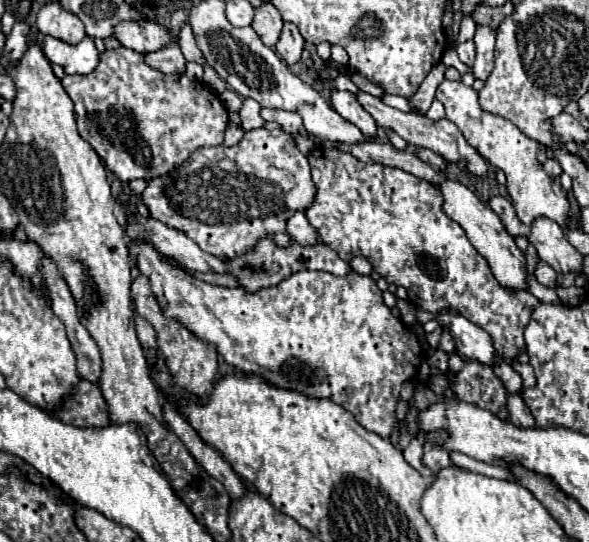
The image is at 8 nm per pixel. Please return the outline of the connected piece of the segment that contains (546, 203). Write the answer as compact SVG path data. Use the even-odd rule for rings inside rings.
M444 79L438 85L436 99L446 107L446 119L450 119L460 133L466 137L466 141L494 167L502 169L506 173L506 187L512 197L516 215L522 219L522 223L530 225L536 217L548 217L560 225L566 225L568 219L568 199L562 191L562 185L558 179L546 175L542 165L536 159L536 153L540 149L540 143L524 135L514 123L508 119L502 119L500 115L482 111L478 103L478 91L472 87L466 87L462 81L448 81Z

